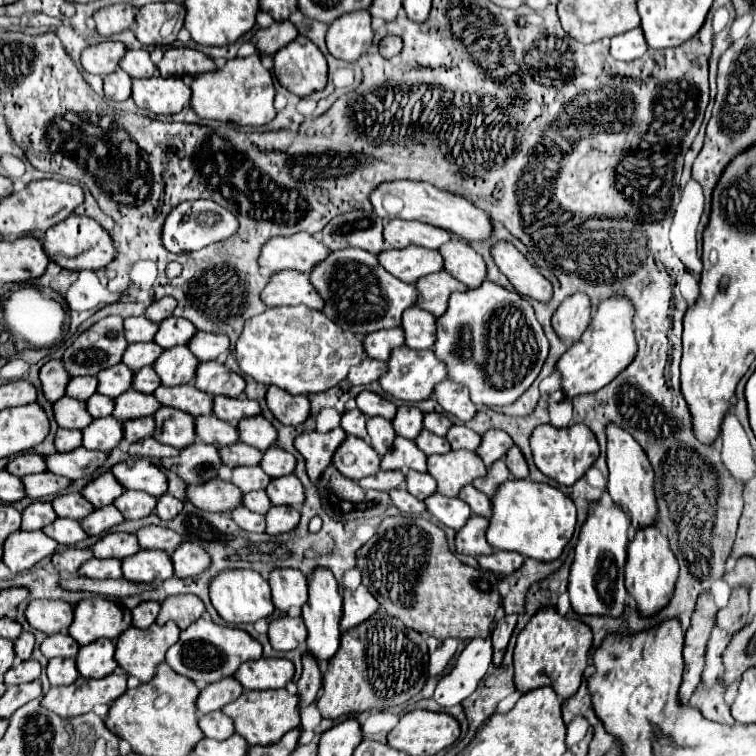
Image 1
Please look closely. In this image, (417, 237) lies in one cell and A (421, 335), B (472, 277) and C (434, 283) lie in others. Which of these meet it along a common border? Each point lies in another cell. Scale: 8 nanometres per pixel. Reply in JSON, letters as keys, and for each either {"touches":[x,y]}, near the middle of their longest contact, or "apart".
{"A":"apart","B":{"touches":[444,242]},"C":"apart"}

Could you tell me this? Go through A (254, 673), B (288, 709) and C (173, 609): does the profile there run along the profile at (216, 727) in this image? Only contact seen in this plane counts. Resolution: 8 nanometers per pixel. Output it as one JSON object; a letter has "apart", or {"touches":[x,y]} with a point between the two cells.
{"A":"apart","B":{"touches":[231,718]},"C":"apart"}

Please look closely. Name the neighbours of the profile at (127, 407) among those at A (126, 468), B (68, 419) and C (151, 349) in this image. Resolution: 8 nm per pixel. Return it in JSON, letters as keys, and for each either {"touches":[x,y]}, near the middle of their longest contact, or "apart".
{"A":"apart","B":"apart","C":"apart"}

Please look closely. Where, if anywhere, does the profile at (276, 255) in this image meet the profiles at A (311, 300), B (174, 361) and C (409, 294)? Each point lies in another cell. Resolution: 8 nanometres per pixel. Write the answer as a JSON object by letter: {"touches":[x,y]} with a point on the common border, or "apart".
{"A":{"touches":[288,269]},"B":"apart","C":{"touches":[318,262]}}

